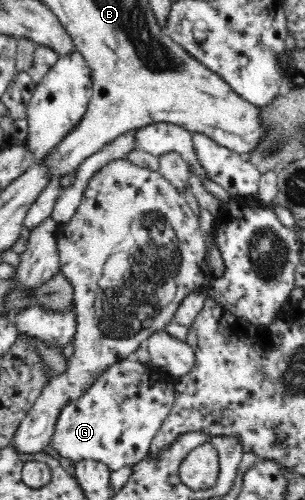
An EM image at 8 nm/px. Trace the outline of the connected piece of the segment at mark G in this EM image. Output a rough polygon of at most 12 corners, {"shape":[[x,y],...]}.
{"shape":[[133,357],[58,415],[49,446],[133,467],[175,397]]}

